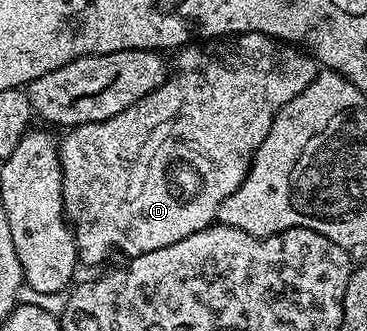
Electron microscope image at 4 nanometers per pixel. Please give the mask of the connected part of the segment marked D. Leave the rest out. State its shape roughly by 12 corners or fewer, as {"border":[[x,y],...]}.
{"border":[[238,33],[59,141],[82,266],[217,221],[319,65]]}

